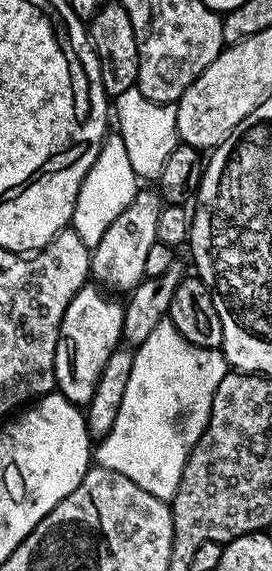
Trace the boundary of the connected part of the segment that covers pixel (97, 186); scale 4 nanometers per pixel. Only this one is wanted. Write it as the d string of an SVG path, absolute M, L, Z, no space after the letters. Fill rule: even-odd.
M118 133L106 134L95 165L91 165L87 177L81 183L77 204L73 210L71 226L75 233L79 233L79 237L83 237L83 245L91 249L97 247L103 233L107 233L111 221L115 221L115 217L119 217L119 213L123 213L123 209L133 203L138 190L139 178L131 169L123 137Z

